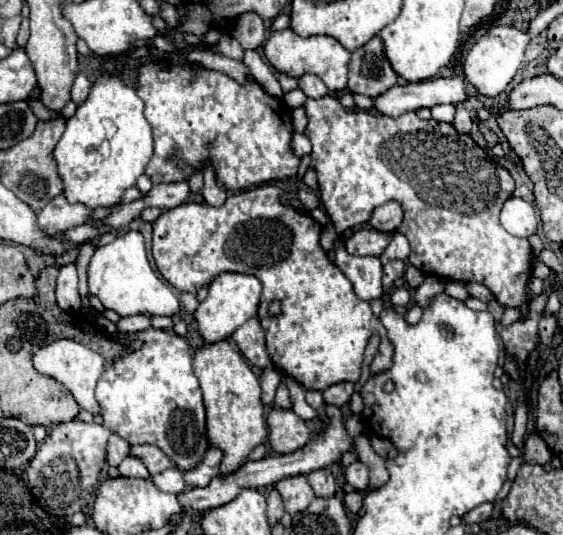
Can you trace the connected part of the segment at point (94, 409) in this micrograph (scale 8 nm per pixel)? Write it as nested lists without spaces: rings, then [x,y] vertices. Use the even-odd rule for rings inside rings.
[[[58,339],[58,341],[52,341],[52,343],[38,349],[32,355],[32,365],[34,365],[34,369],[38,369],[38,373],[54,377],[58,383],[62,383],[74,395],[76,403],[82,409],[90,411],[92,415],[100,413],[100,405],[94,397],[94,389],[96,389],[96,381],[100,379],[100,375],[104,371],[104,359],[98,353],[94,353],[92,349],[88,349],[76,341]]]

